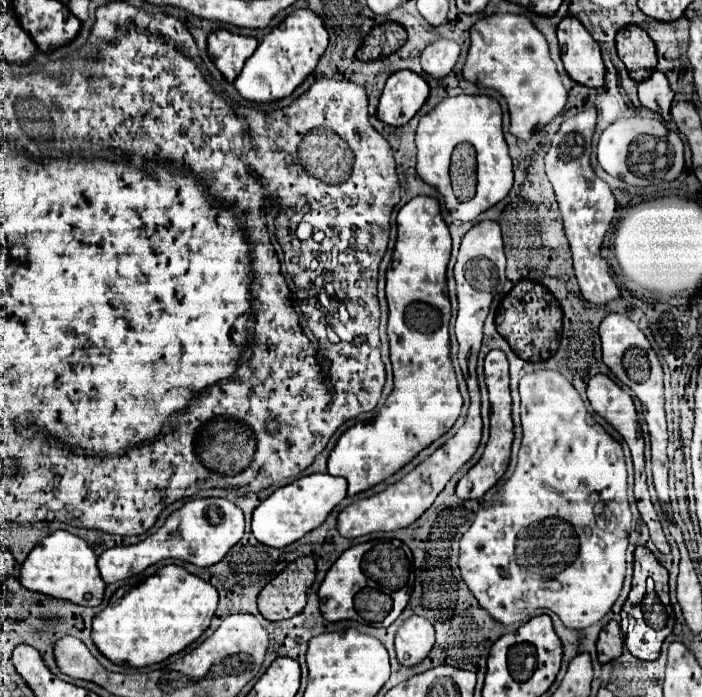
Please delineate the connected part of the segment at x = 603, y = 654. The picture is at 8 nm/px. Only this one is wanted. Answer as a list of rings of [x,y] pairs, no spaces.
[[[609,621],[603,631],[599,633],[597,641],[597,657],[601,663],[609,663],[611,659],[617,659],[623,649],[623,635],[617,621]]]

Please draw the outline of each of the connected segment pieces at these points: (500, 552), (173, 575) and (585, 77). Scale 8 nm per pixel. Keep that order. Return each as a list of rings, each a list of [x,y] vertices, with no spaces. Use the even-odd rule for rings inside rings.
[[[533,371],[531,375],[525,375],[519,381],[519,393],[521,393],[521,425],[523,425],[523,441],[519,451],[517,467],[511,475],[511,479],[499,489],[499,501],[495,507],[485,507],[477,513],[473,525],[467,529],[467,533],[461,537],[461,553],[459,553],[459,569],[461,577],[467,583],[467,587],[473,591],[477,601],[483,609],[491,613],[493,619],[501,621],[503,625],[511,625],[515,621],[521,621],[527,613],[535,609],[551,609],[559,615],[563,625],[567,629],[587,629],[601,621],[617,601],[623,579],[625,579],[625,551],[628,547],[627,529],[631,527],[631,511],[627,501],[627,468],[621,445],[587,413],[583,399],[575,391],[575,387],[559,373],[559,371]],[[545,559],[567,559],[561,563],[545,563]]]
[[[165,565],[145,583],[133,587],[119,603],[109,603],[93,619],[91,639],[97,649],[117,665],[147,667],[159,663],[193,641],[209,627],[217,609],[217,591],[179,565]]]
[[[567,17],[559,23],[557,37],[561,59],[571,79],[587,87],[603,87],[607,69],[601,59],[599,43],[589,35],[589,31],[575,17]]]

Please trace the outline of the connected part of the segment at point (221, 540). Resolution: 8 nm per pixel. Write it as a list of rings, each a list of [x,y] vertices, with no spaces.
[[[221,497],[193,499],[175,513],[171,513],[163,527],[149,535],[145,541],[139,541],[135,545],[117,545],[103,551],[103,555],[99,557],[99,571],[105,583],[115,583],[129,579],[145,571],[149,565],[155,565],[157,561],[169,557],[189,561],[197,567],[211,567],[219,563],[225,557],[225,553],[243,537],[243,529],[243,511],[235,503]]]

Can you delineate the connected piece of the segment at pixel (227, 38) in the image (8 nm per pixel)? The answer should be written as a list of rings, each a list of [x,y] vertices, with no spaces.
[[[225,29],[213,31],[207,39],[209,57],[229,83],[235,81],[235,77],[241,73],[245,61],[253,55],[255,49],[257,49],[255,37],[235,35]]]

